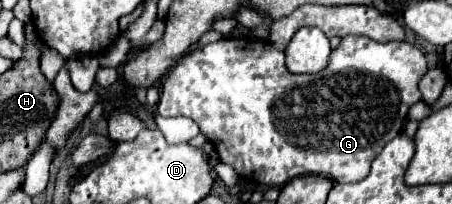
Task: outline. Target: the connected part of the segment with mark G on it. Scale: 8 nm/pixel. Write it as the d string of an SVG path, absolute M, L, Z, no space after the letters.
M223 37L217 43L209 43L209 45L201 47L201 49L195 49L195 51L183 55L177 61L177 65L173 67L173 73L169 71L165 81L163 81L163 85L161 85L161 97L159 97L157 111L163 117L189 117L189 119L193 119L201 127L201 133L205 133L207 139L215 143L221 161L231 165L237 171L239 177L251 177L251 179L257 179L259 183L273 185L273 187L283 187L289 179L299 177L299 175L307 175L307 173L319 173L319 175L325 175L325 177L329 177L329 179L333 179L337 183L355 183L355 181L361 181L369 173L369 167L371 167L373 159L379 155L379 151L395 135L399 135L403 131L409 107L421 99L417 83L419 83L419 79L425 73L427 73L425 55L417 47L413 47L413 45L405 43L405 41L399 41L399 43L377 43L377 41L371 41L371 39L365 39L365 37L345 37L345 39L341 39L341 45L337 49L333 49L329 65L321 73L295 75L295 73L289 73L287 67L285 67L285 53L275 49L267 41L259 41L259 39L225 39Z

